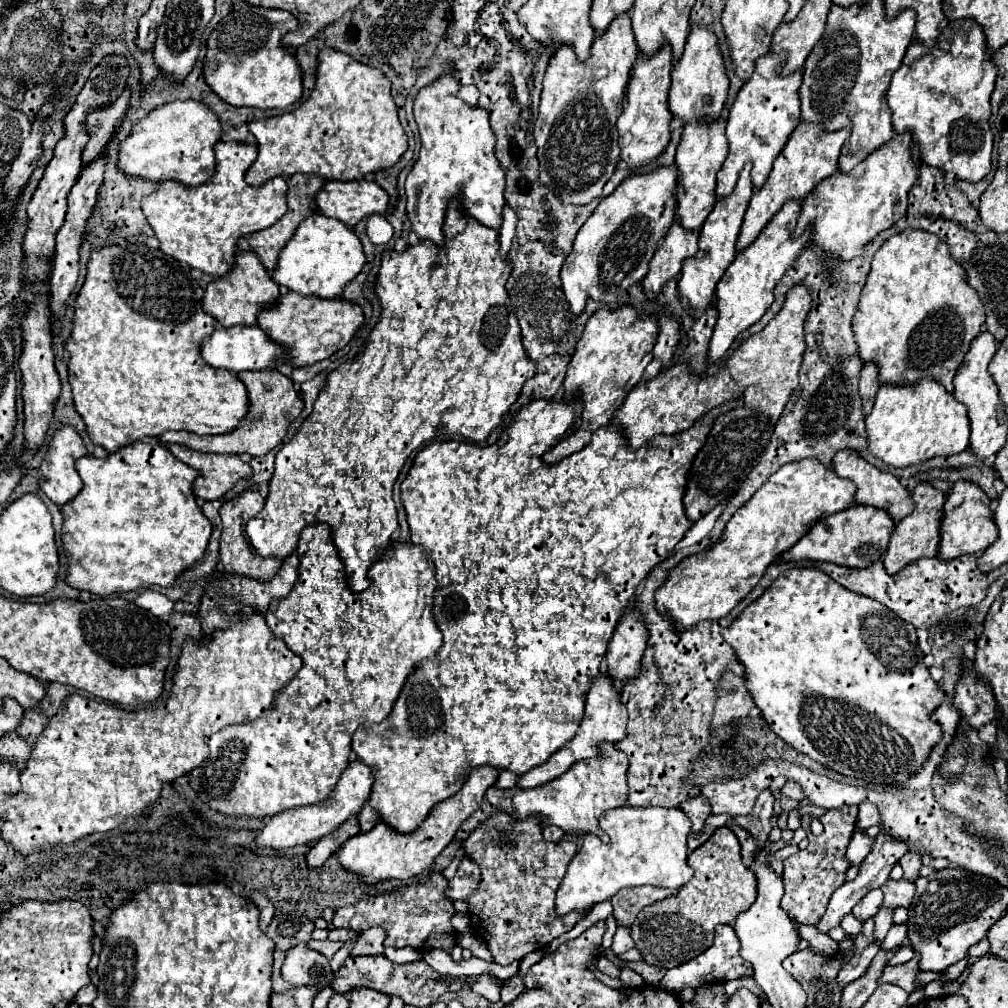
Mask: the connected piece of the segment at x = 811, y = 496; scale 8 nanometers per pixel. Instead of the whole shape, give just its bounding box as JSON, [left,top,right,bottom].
[654,458,856,630]

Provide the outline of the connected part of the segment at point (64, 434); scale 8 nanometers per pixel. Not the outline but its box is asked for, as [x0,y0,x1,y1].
[38,426,86,508]

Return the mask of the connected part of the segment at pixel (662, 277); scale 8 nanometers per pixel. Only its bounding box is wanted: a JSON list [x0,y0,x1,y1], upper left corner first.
[642,222,698,300]

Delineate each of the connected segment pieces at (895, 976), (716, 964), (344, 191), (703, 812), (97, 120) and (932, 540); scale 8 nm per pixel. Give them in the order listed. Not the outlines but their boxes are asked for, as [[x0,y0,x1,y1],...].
[[880,956,918,992],[660,926,752,994],[316,180,390,228],[678,796,710,832],[82,88,130,164],[884,484,944,574]]

